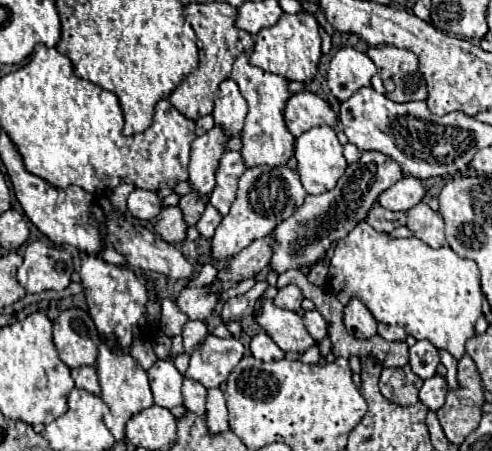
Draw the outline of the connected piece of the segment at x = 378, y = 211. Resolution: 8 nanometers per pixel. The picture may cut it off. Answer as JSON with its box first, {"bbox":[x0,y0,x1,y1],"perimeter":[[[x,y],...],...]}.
{"bbox":[366,206,406,232],"perimeter":[[[372,206],[372,210],[366,216],[366,222],[378,230],[378,232],[392,232],[398,226],[406,224],[406,212],[390,212],[382,206]]]}

